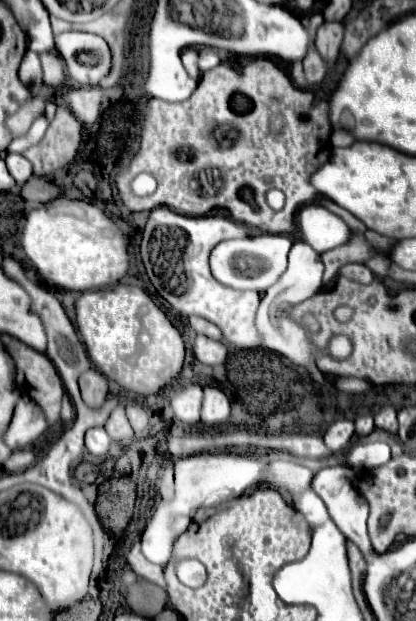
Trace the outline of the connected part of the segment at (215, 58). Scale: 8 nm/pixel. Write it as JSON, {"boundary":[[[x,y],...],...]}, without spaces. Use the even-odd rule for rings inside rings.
{"boundary":[[[201,47],[199,49],[199,71],[201,73],[217,67],[219,63],[221,63],[221,59],[219,59],[219,55],[217,55],[215,49],[211,49],[211,47]]]}

